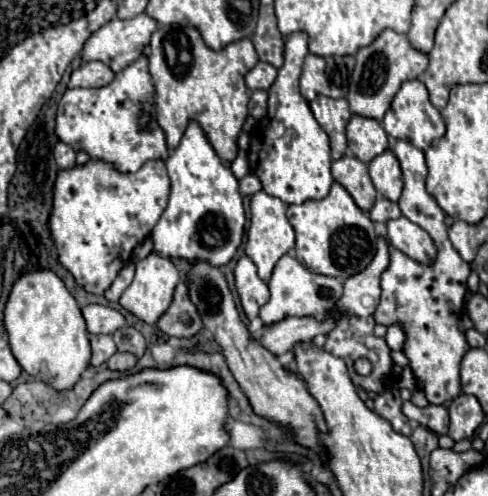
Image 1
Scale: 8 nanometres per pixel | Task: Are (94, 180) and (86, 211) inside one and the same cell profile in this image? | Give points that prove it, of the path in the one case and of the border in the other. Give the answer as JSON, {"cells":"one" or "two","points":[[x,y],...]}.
{"cells":"one","points":[[91,210]]}

